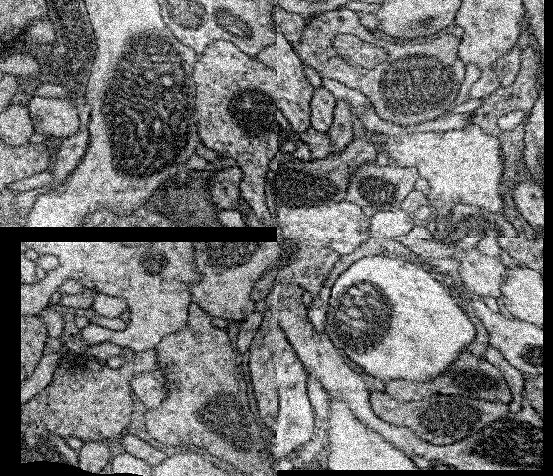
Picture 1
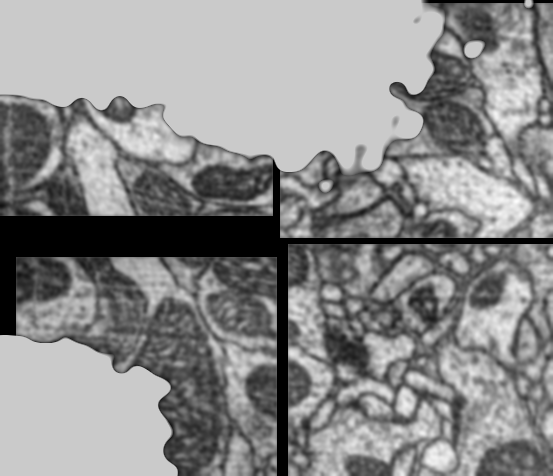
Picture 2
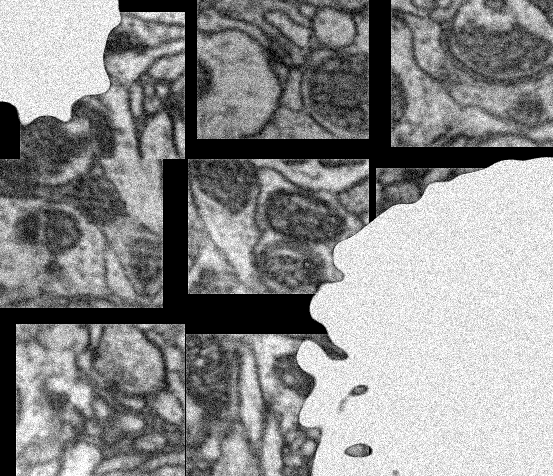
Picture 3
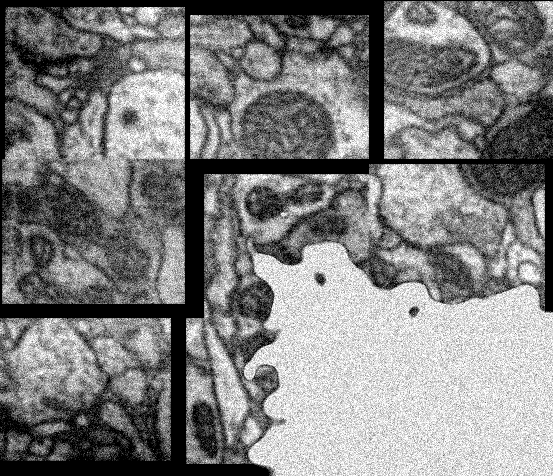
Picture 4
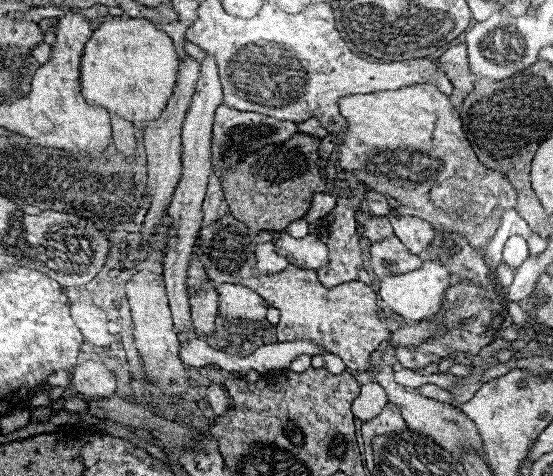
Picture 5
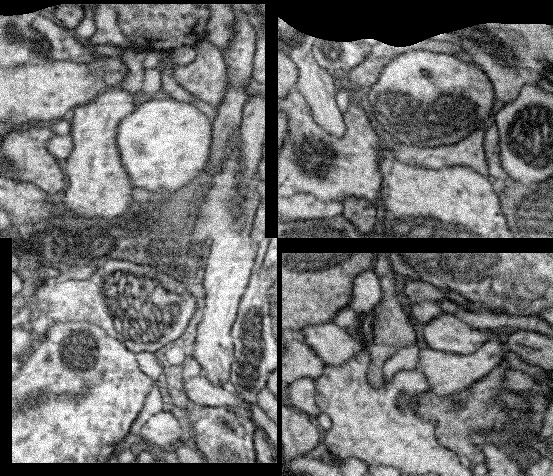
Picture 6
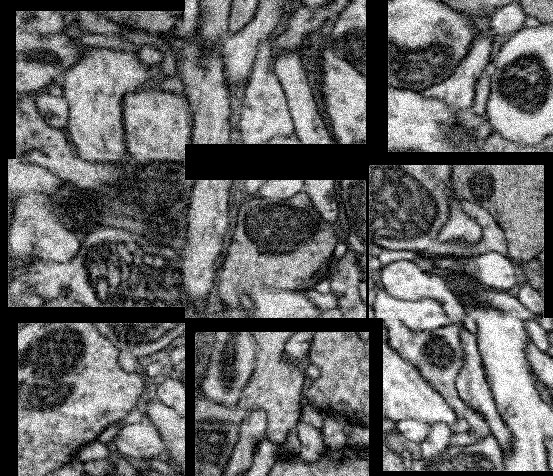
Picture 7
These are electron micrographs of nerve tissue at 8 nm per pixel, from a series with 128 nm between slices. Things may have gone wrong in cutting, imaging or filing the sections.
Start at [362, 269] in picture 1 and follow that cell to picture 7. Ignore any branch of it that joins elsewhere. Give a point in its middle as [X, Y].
[165, 134]

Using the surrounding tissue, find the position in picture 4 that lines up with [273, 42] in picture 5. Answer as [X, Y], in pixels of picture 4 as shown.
[288, 98]

